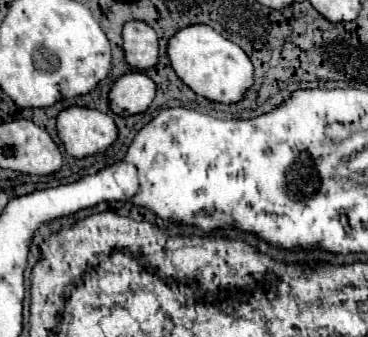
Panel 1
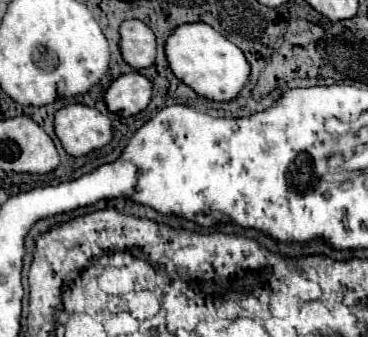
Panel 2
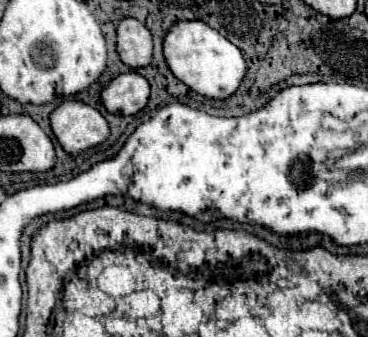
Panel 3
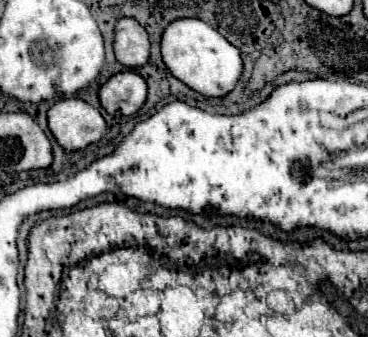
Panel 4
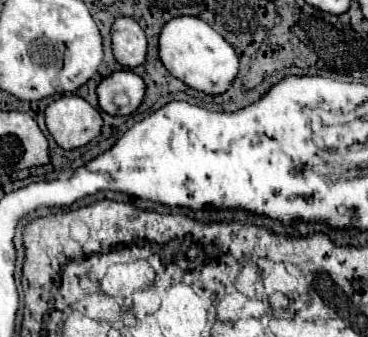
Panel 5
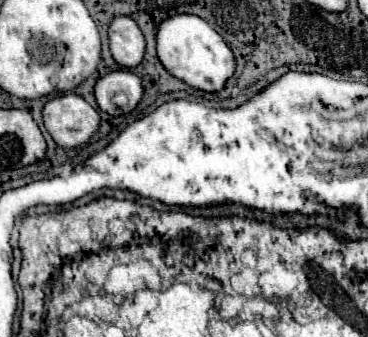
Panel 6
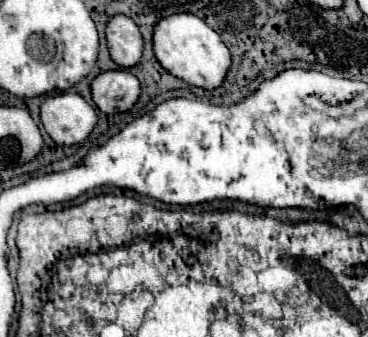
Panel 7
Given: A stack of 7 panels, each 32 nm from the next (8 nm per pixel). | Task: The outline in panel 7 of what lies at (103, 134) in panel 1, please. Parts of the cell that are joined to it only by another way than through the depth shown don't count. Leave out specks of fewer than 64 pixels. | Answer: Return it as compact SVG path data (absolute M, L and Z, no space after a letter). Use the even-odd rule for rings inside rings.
M60 92L48 96L40 106L44 130L56 144L72 146L86 140L96 126L96 112L76 92Z

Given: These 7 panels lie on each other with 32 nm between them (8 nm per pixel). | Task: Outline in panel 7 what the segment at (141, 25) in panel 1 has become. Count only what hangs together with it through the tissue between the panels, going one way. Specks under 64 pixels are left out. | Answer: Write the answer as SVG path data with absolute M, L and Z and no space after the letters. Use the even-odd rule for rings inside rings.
M116 14L106 24L106 40L108 40L110 58L118 66L130 68L130 66L136 66L140 62L142 36L140 36L140 30L130 16Z

